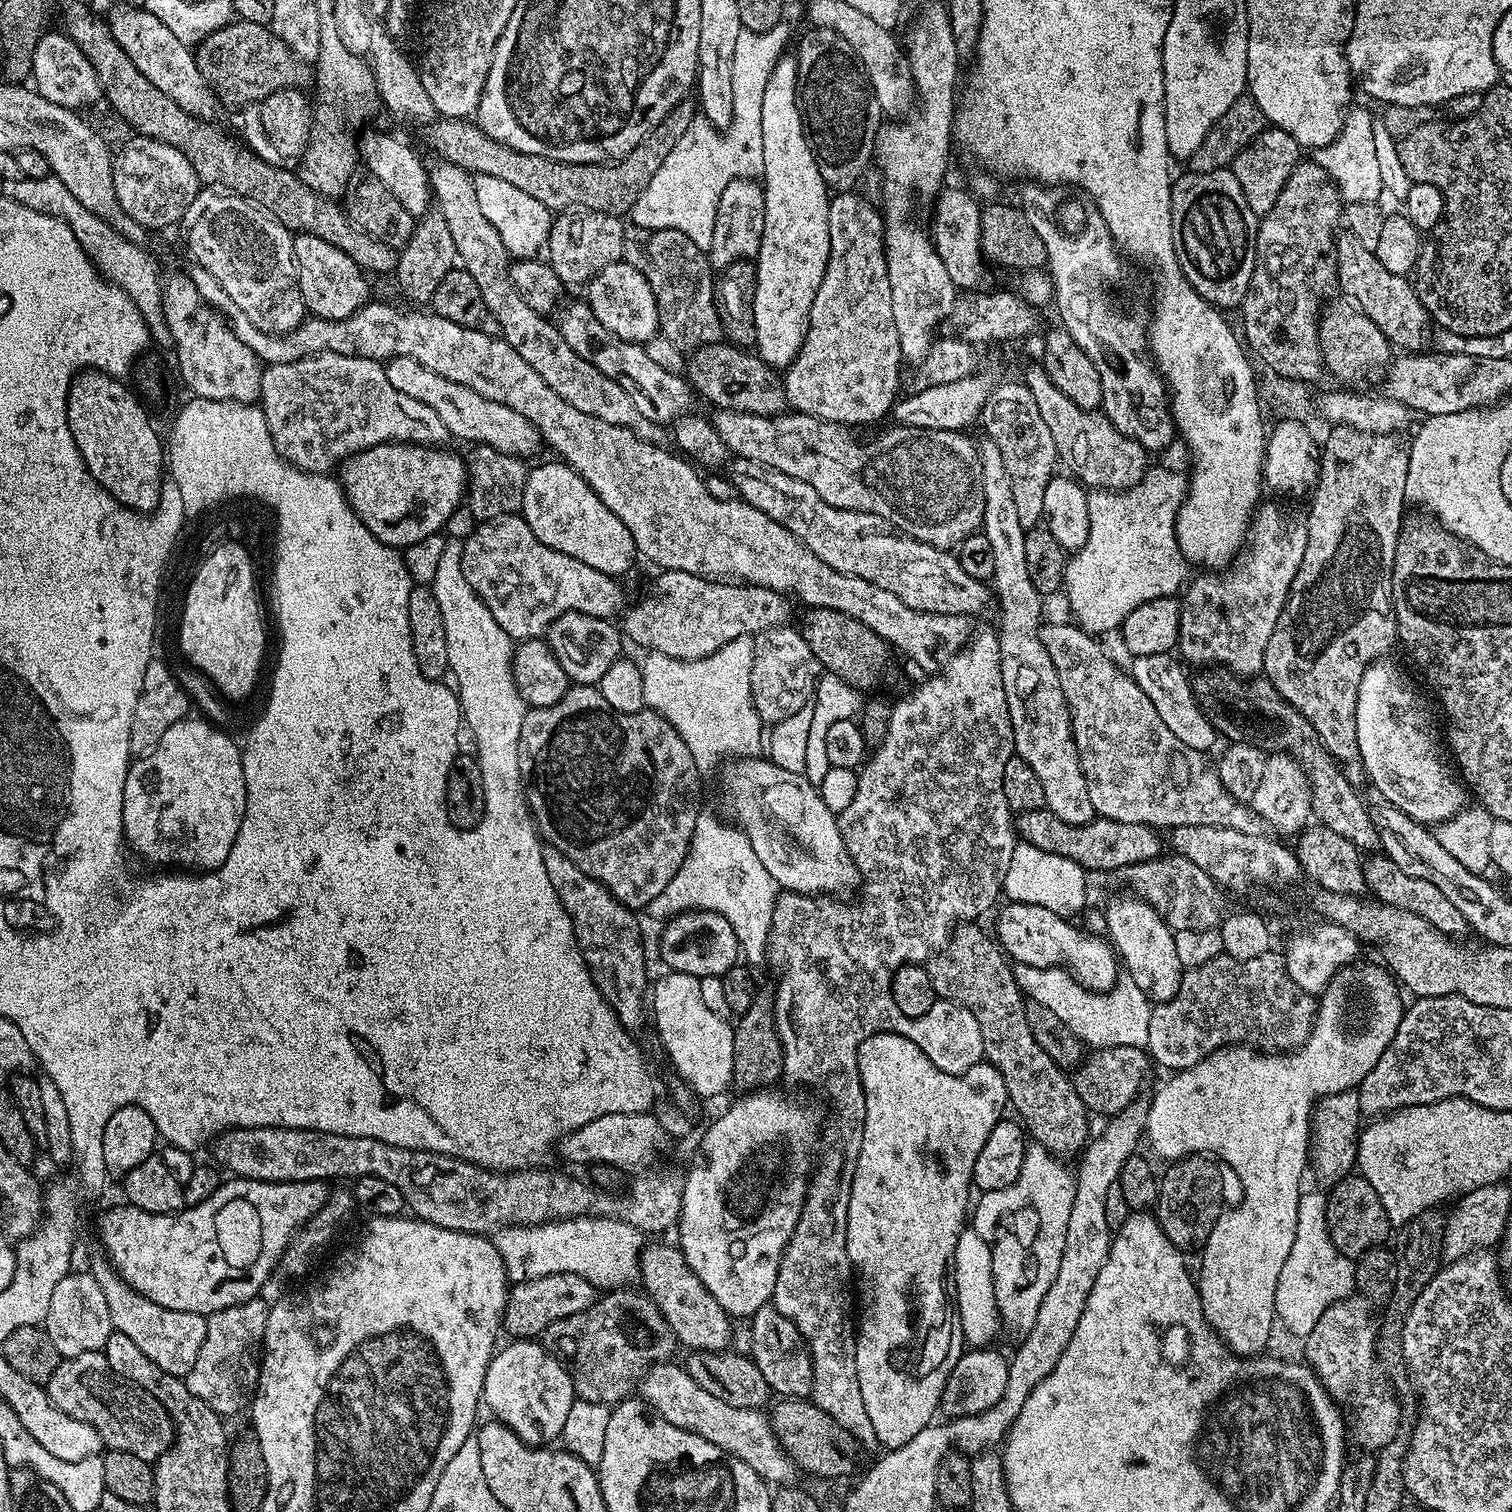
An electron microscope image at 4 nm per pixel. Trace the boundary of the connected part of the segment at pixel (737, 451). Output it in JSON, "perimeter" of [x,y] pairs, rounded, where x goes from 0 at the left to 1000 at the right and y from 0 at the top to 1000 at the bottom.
{"perimeter":[[[476,271],[473,274],[474,275],[471,275],[470,278],[485,302],[491,304],[498,304],[502,307],[509,308],[512,311],[517,311],[517,313],[522,313],[522,316],[528,316],[530,319],[538,321],[538,324],[541,324],[542,329],[546,332],[549,332],[549,335],[554,335],[560,337],[567,337],[573,340],[581,340],[581,343],[586,343],[586,345],[589,345],[595,352],[598,353],[598,354],[604,354],[606,357],[609,357],[615,361],[625,364],[632,363],[640,354],[644,354],[644,353],[649,349],[651,343],[651,332],[648,330],[648,298],[646,292],[645,290],[643,292],[642,290],[640,289],[640,287],[638,286],[603,283],[599,280],[593,280],[592,282],[589,282],[590,283],[586,284],[585,286],[581,286],[577,291],[574,291],[572,294],[568,294],[568,292],[561,286],[563,285],[562,285],[559,281],[552,280],[548,278],[544,278],[544,276],[534,275],[530,272],[522,272],[521,274],[515,275],[499,275],[499,274],[491,274],[490,272],[480,272]]]}

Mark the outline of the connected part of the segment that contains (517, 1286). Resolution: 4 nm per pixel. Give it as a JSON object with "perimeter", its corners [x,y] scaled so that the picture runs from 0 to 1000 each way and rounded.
{"perimeter":[[[370,841],[345,847],[338,850],[336,863],[333,864],[332,878],[339,885],[354,885],[359,882],[364,874],[369,874],[369,872],[377,872],[377,869],[388,866],[395,858],[396,853],[382,843]]]}

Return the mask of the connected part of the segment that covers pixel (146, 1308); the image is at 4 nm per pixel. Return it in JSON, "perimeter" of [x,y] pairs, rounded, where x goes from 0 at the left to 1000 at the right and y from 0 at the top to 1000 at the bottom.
{"perimeter":[[[68,830],[62,831],[59,836],[57,836],[57,839],[60,841],[62,848],[65,848],[65,851],[67,851],[67,856],[70,858],[70,864],[73,866],[73,874],[75,879],[83,882],[83,885],[86,885],[86,888],[89,888],[89,890],[91,890],[91,893],[94,893],[94,896],[97,896],[97,898],[99,898],[99,901],[107,903],[107,906],[110,906],[110,909],[115,909],[120,911],[124,910],[125,906],[128,903],[128,901],[131,901],[131,893],[134,893],[134,888],[136,885],[137,872],[131,869],[110,866],[110,864],[104,864],[103,860],[97,858],[93,854],[89,853],[87,849],[83,849],[82,845],[77,843],[77,839]]]}

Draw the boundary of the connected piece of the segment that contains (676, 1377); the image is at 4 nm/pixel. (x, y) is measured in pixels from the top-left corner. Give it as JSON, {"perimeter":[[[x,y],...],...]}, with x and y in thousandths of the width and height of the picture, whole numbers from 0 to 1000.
{"perimeter":[[[447,901],[433,902],[422,913],[422,923],[432,934],[435,934],[443,943],[456,946],[467,954],[472,954],[475,959],[480,959],[485,964],[493,967],[499,975],[511,983],[524,983],[527,981],[526,968],[515,954],[509,937],[503,932],[489,932],[478,927],[459,914],[454,905]]]}

